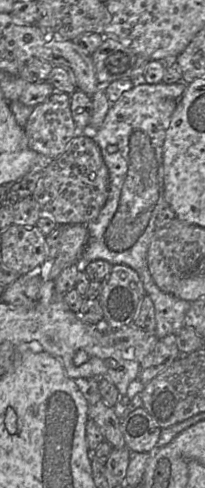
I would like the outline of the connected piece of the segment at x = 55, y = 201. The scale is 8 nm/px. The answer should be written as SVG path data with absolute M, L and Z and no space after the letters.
M74 137L66 150L41 172L32 197L58 225L86 225L99 215L109 194L109 174L100 147L92 137Z

